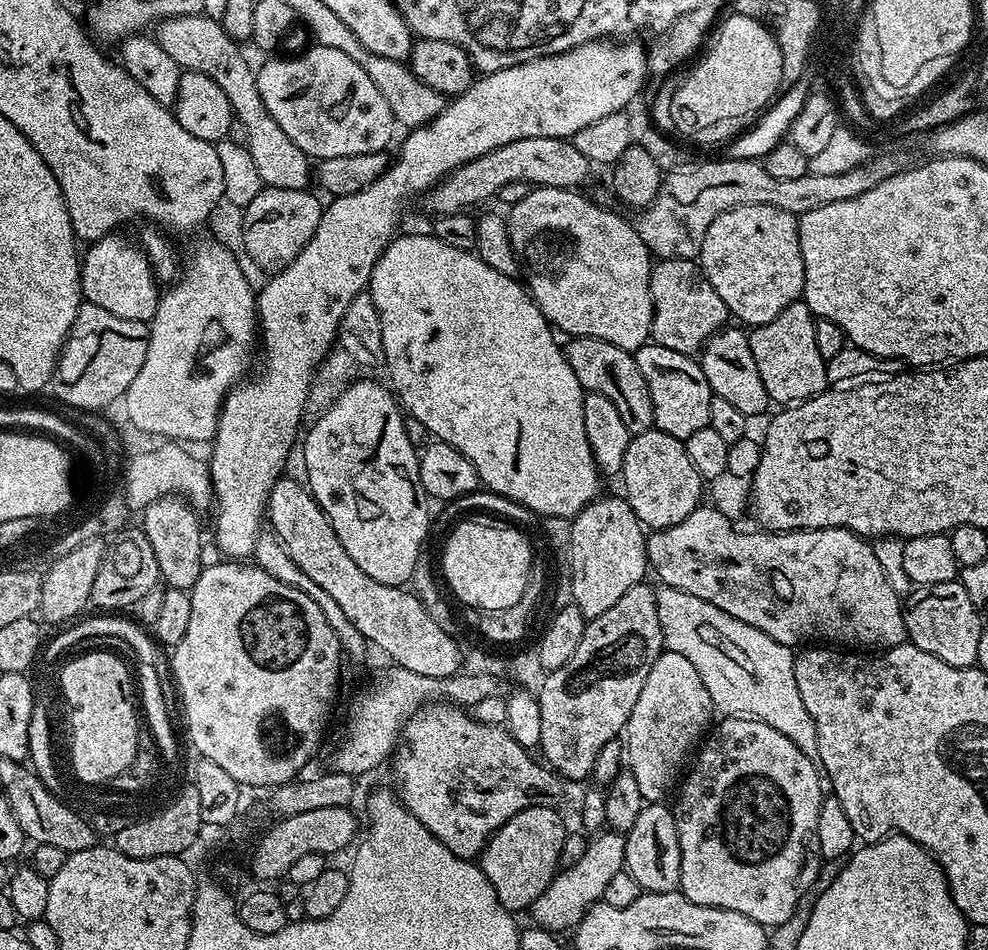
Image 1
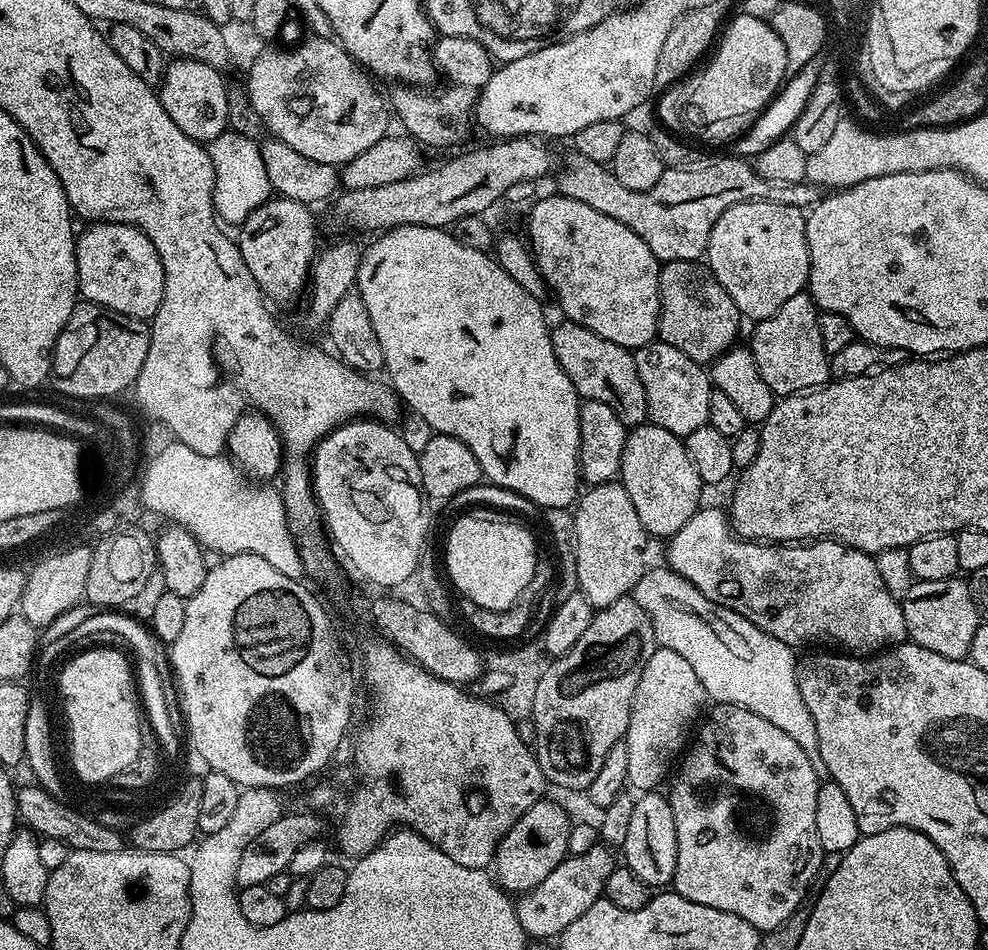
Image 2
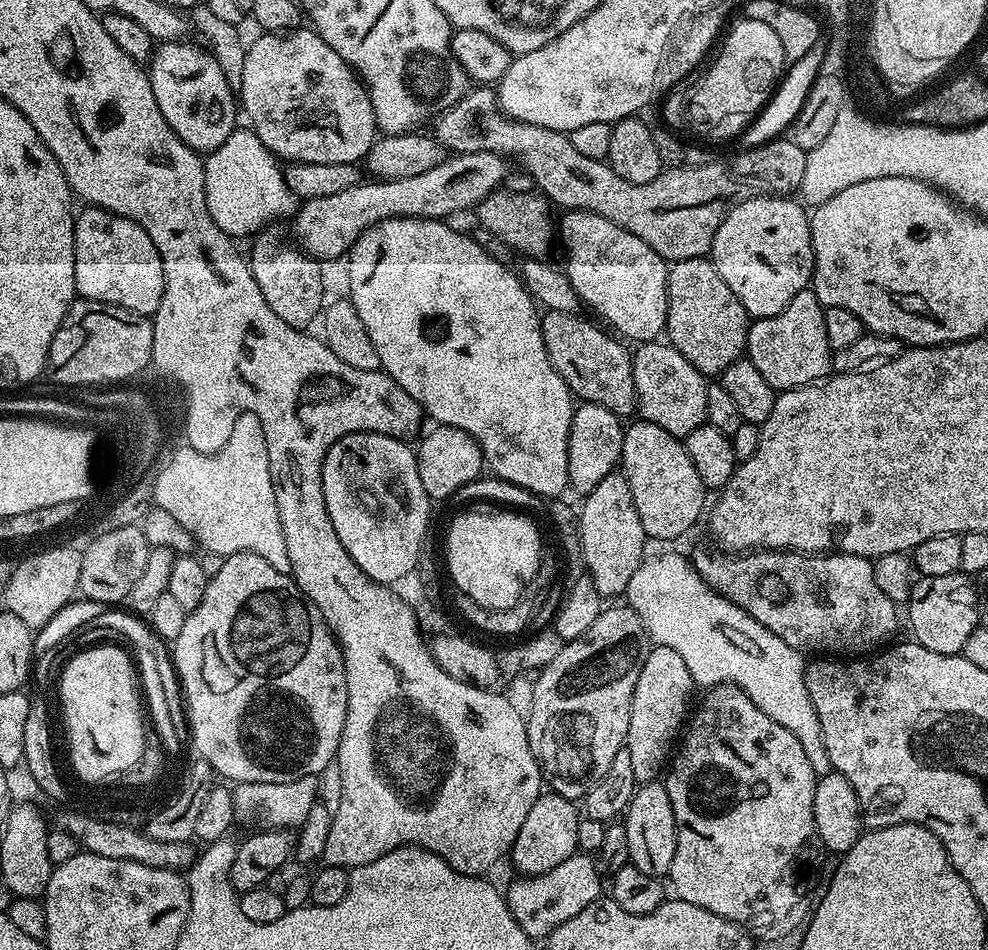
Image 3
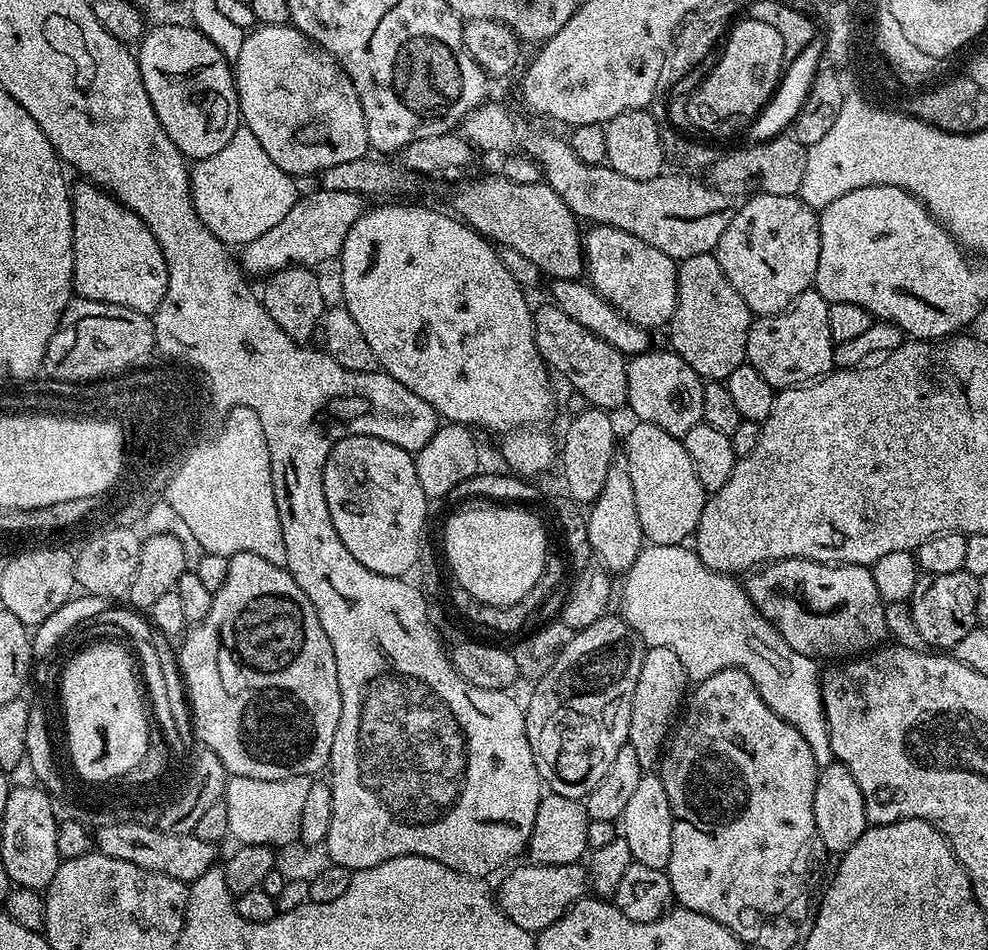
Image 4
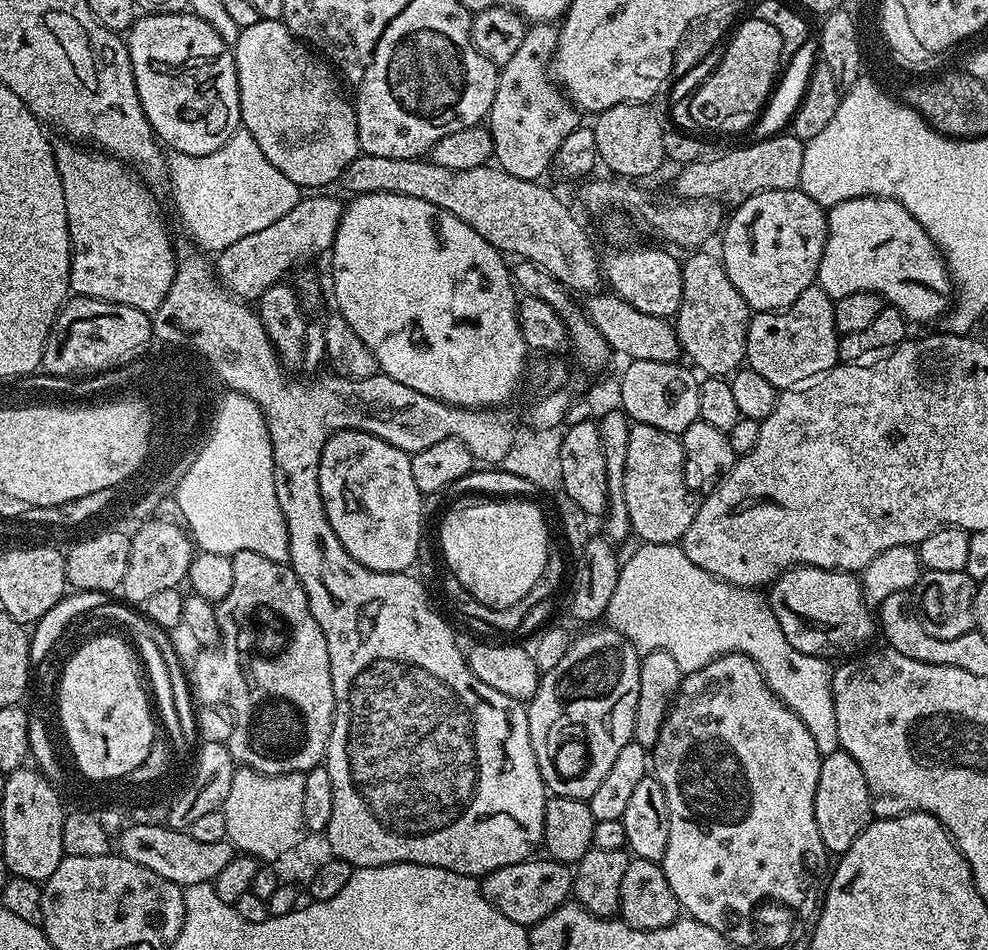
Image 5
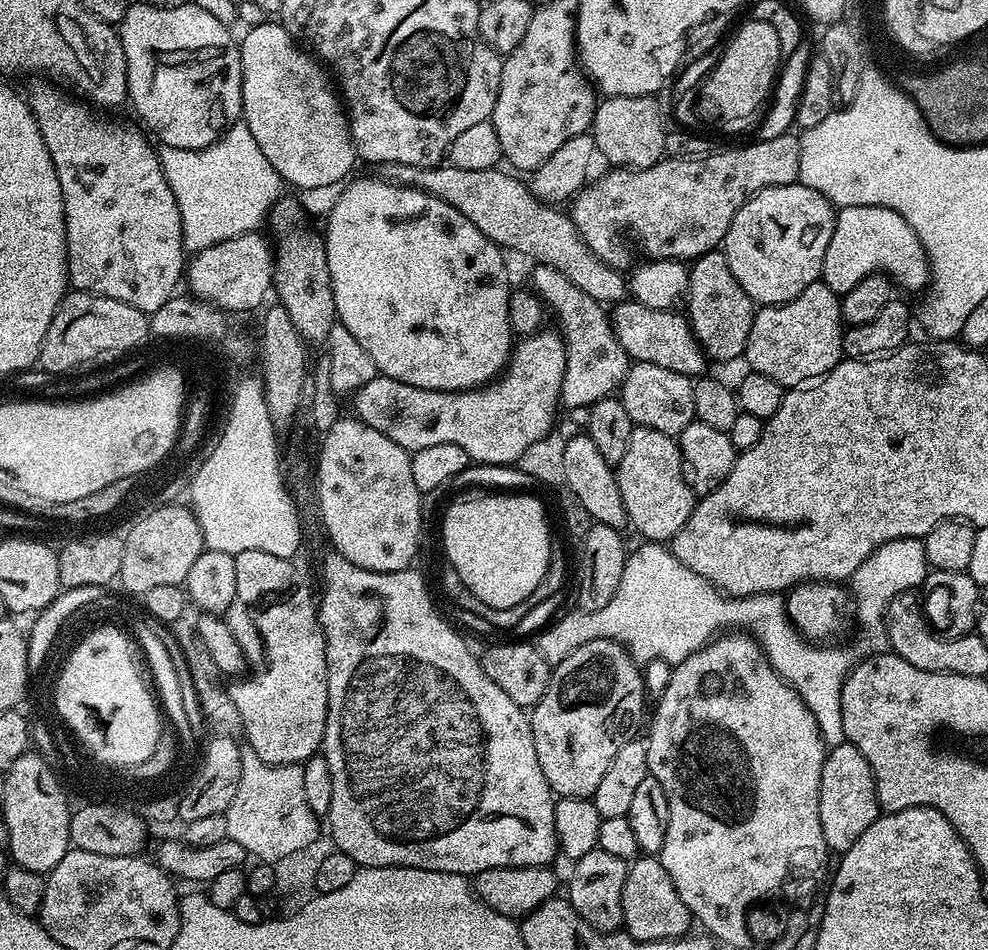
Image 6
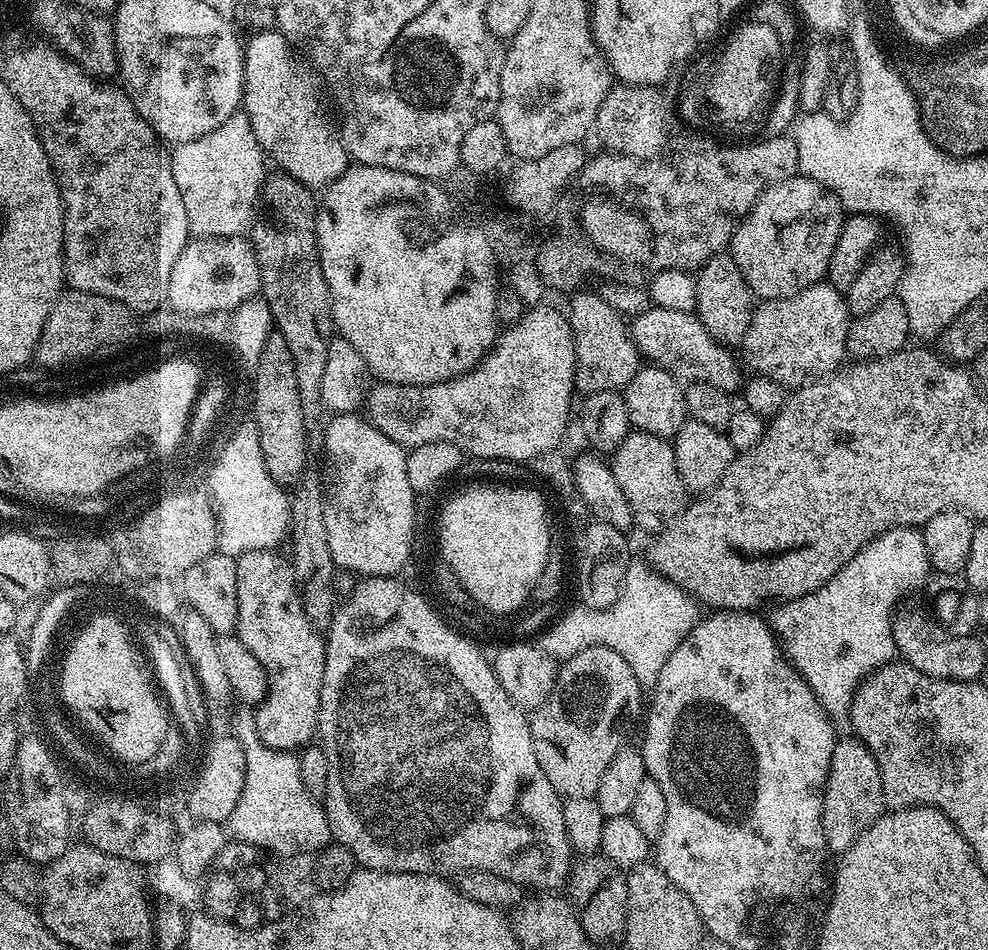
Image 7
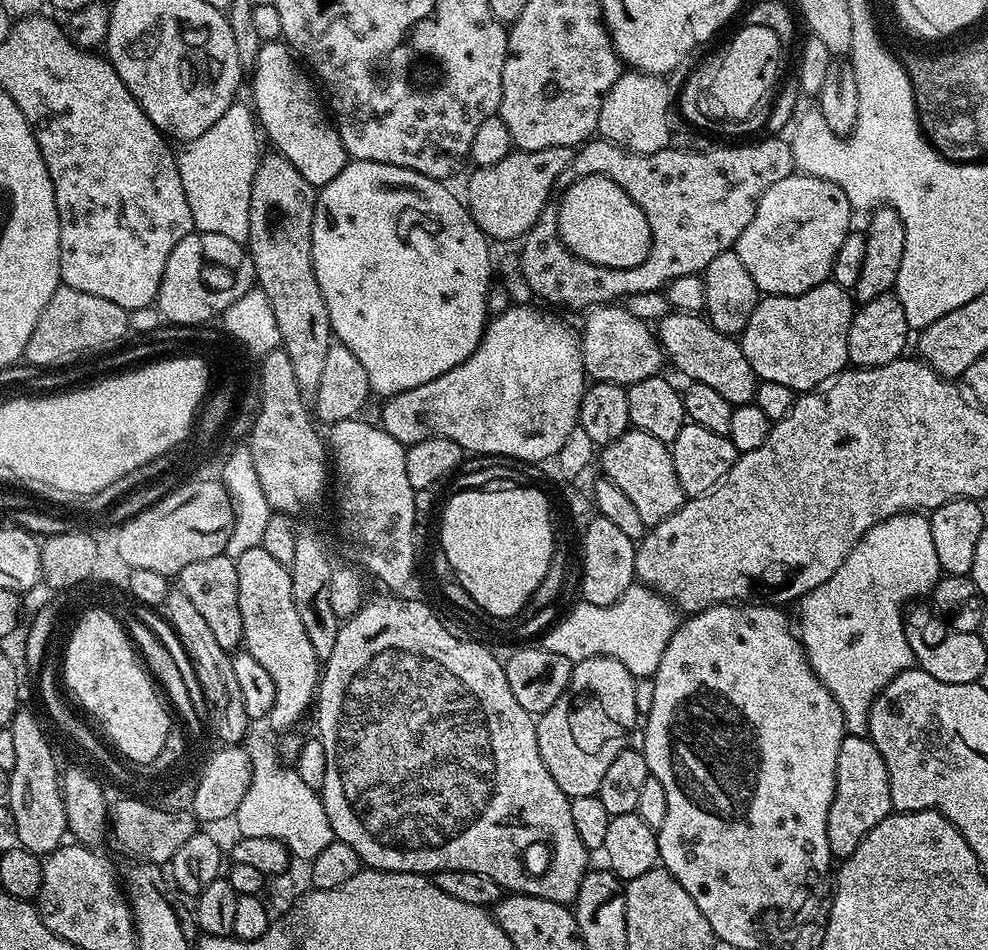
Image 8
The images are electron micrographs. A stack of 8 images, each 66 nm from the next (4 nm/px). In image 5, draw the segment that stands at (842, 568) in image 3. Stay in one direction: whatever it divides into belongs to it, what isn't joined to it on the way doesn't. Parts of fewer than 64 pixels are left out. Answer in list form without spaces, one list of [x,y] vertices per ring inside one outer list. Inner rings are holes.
[[[793,566],[781,572],[779,580],[772,581],[766,595],[778,618],[778,626],[782,626],[782,634],[786,634],[786,642],[802,654],[819,656],[829,662],[852,658],[863,653],[871,645],[868,643],[872,635],[877,635],[878,624],[873,609],[872,612],[868,609],[866,588],[859,575],[829,568]]]

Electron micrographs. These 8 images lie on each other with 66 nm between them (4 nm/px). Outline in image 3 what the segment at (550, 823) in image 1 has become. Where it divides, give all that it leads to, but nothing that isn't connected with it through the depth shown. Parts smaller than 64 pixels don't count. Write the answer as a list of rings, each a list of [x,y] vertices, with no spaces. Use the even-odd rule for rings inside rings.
[[[551,790],[540,795],[534,806],[530,806],[530,814],[526,814],[526,822],[522,822],[522,830],[518,830],[518,838],[512,843],[510,861],[517,873],[520,876],[546,874],[546,870],[554,870],[554,866],[562,866],[566,858],[577,855],[581,819],[581,809],[573,801]]]

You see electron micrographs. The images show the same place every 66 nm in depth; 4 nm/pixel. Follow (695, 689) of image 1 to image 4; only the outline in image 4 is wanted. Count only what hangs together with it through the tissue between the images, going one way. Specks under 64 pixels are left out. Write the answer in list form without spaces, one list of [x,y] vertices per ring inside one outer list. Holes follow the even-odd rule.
[[[658,646],[645,651],[642,658],[642,670],[638,674],[638,683],[634,685],[628,731],[628,743],[634,746],[634,754],[638,754],[638,762],[645,770],[657,767],[670,739],[670,733],[673,731],[674,721],[685,703],[689,688],[688,675],[678,654],[674,654],[674,650],[666,646]]]

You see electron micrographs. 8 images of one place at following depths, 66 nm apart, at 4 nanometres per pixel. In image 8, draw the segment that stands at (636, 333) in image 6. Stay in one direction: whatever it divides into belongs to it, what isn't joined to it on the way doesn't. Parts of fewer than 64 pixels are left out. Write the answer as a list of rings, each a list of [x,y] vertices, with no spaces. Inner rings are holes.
[[[669,311],[658,322],[658,339],[667,363],[673,364],[685,376],[685,381],[718,390],[734,406],[755,401],[758,377],[750,362],[746,362],[739,339],[722,334],[703,315]]]

